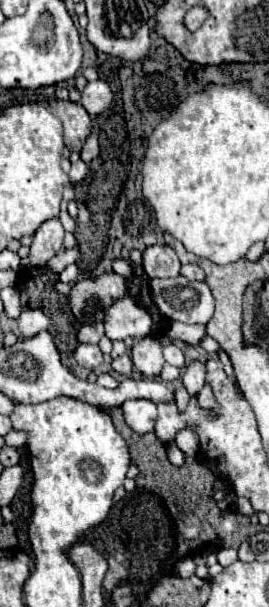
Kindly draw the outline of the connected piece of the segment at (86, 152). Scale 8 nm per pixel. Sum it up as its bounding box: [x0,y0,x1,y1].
[81,134,99,164]

